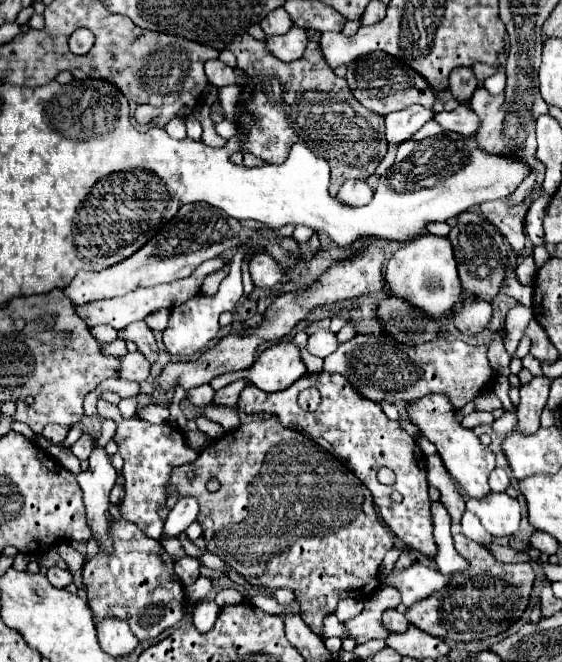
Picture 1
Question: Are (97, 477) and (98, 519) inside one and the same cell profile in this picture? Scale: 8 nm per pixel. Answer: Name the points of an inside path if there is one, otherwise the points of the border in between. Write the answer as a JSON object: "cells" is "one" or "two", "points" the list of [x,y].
{"cells":"one","points":[[97,498]]}

